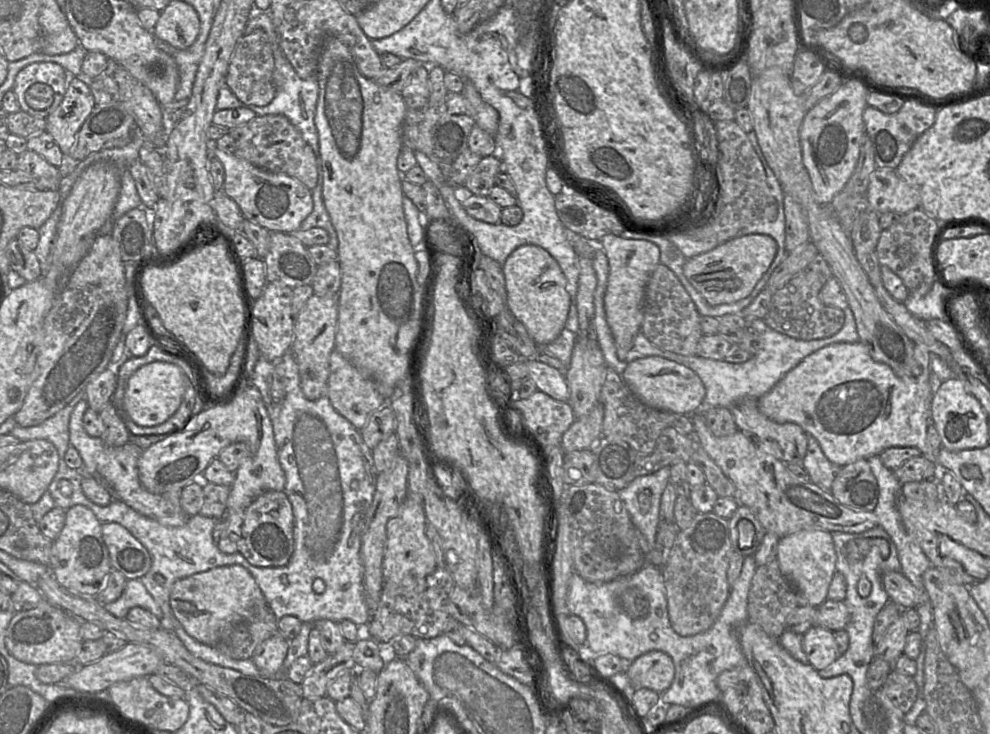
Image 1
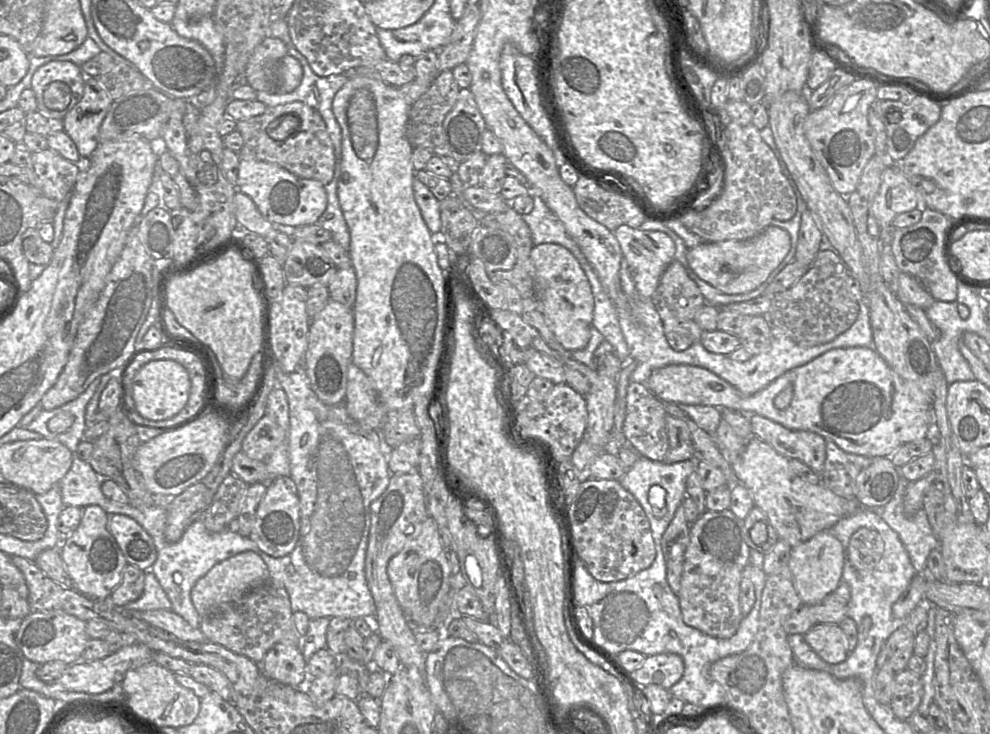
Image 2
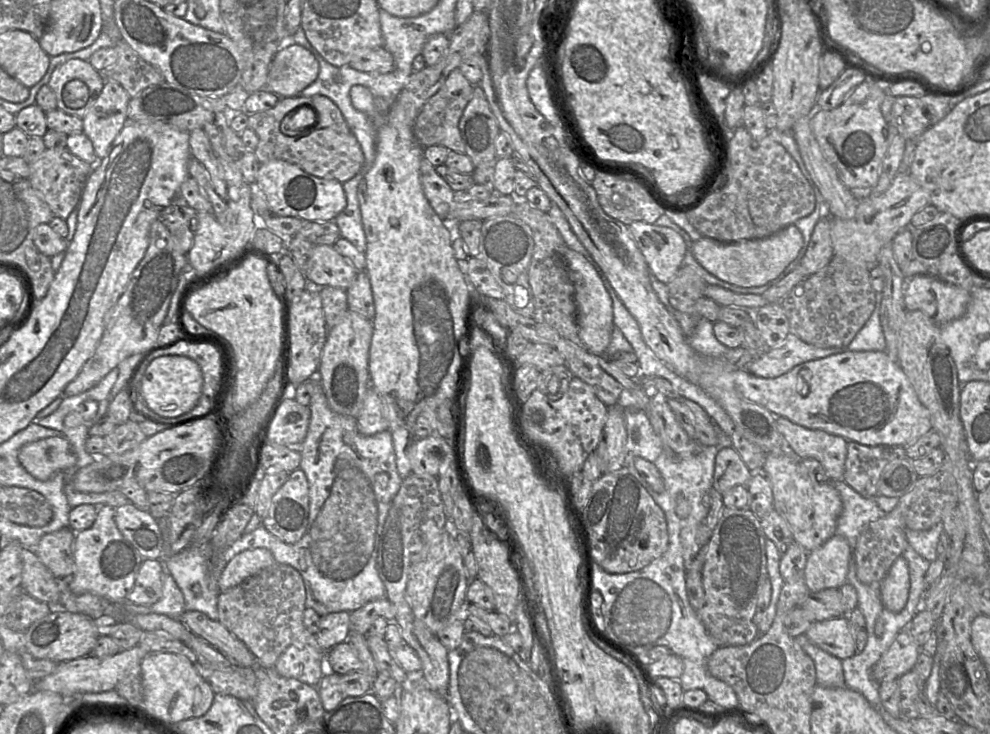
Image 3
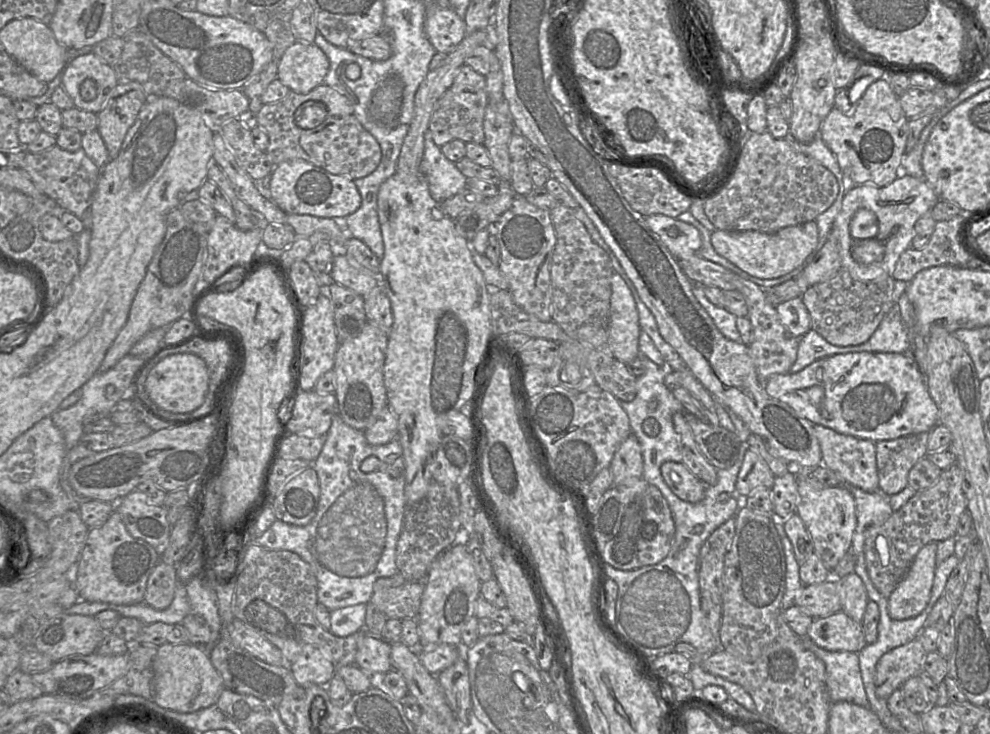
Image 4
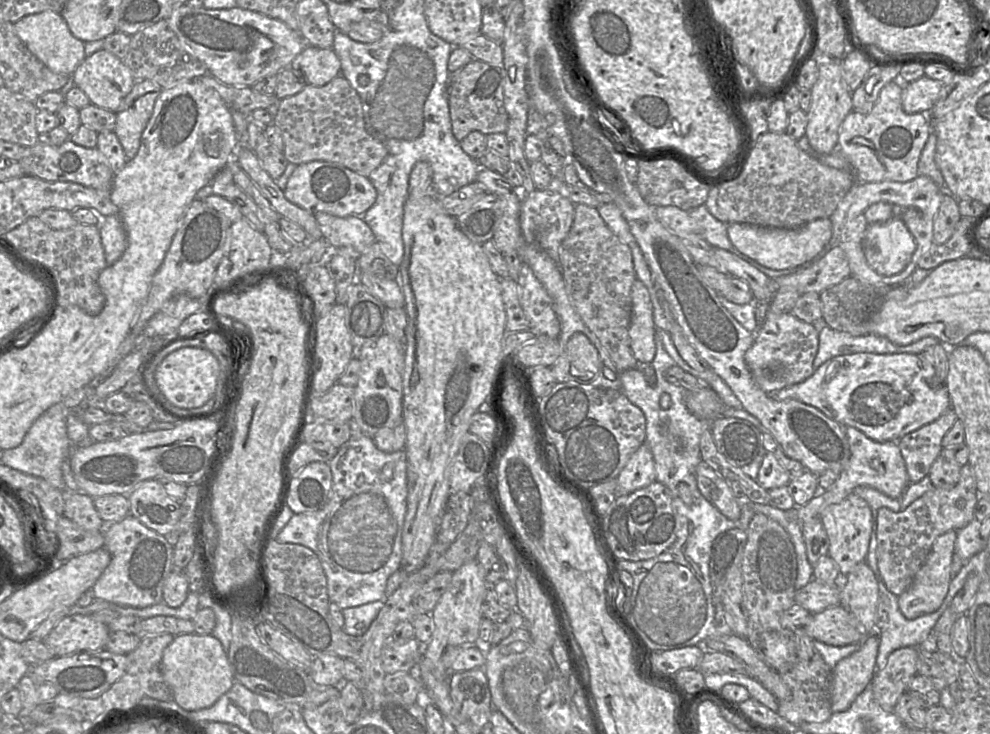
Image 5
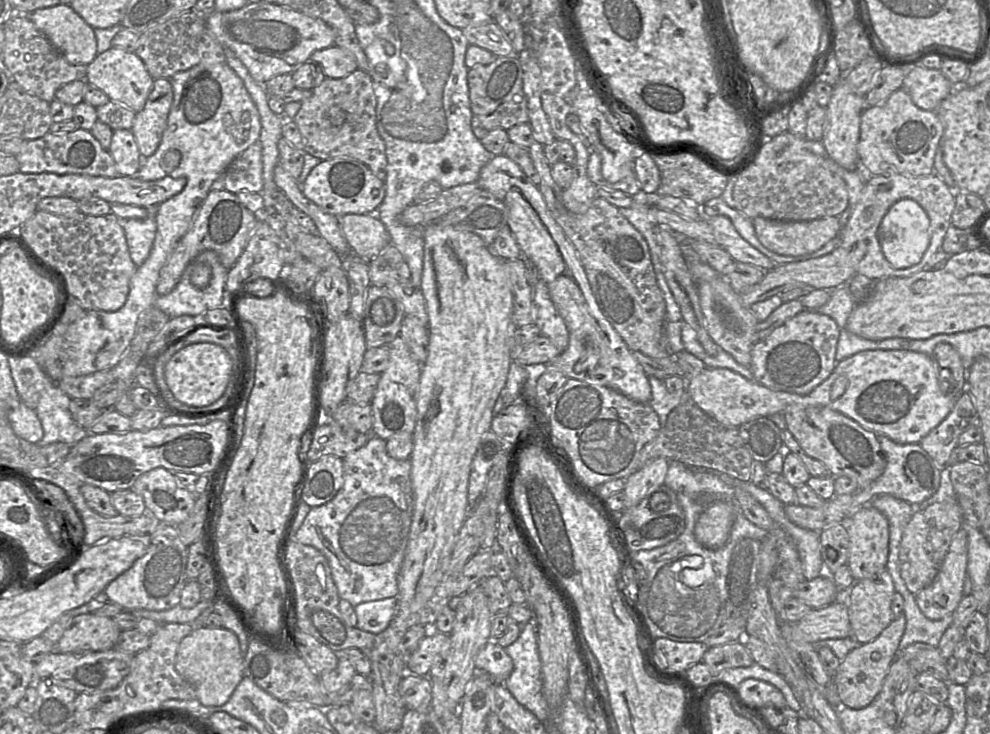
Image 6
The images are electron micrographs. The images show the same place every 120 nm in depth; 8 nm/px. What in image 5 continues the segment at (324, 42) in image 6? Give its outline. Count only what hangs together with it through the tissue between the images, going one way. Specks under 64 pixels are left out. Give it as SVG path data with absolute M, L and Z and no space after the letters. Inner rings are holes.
M181 5L173 12L171 15L167 18L167 23L169 28L176 34L178 37L182 47L184 50L192 55L193 57L197 58L201 62L205 64L208 70L208 74L213 76L215 79L217 79L222 84L228 85L228 86L237 86L237 87L251 87L253 84L255 84L257 81L261 80L262 78L278 74L282 70L285 70L287 68L290 68L293 60L296 58L296 56L303 51L303 49L309 45L303 36L300 34L298 30L292 30L290 29L284 22L274 19L271 17L268 17L264 14L261 14L259 12L242 9L242 8L232 8L232 9L205 9L205 8L192 8L187 5Z

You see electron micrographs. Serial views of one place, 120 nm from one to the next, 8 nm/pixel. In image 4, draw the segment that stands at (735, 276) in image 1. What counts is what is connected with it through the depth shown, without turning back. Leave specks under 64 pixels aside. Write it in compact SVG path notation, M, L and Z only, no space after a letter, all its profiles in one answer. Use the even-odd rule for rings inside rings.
M814 220L786 227L775 233L716 229L712 232L711 243L719 255L745 273L760 279L775 279L811 261L809 256L816 249L818 238L818 226Z

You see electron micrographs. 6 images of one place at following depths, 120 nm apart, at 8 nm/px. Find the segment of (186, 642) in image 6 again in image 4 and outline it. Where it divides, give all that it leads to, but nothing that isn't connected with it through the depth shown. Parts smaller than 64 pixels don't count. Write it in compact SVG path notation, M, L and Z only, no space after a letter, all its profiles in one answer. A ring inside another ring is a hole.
M164 644L153 658L154 702L161 708L179 713L192 713L213 705L224 687L223 680L212 665L208 650L194 644Z

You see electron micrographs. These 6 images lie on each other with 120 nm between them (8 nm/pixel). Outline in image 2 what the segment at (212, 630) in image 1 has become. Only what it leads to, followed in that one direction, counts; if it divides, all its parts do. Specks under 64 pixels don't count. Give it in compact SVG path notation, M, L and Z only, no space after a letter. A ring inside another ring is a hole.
M244 551L214 565L195 583L190 596L199 615L208 616L217 608L238 600L268 581L269 571L260 555L253 551Z

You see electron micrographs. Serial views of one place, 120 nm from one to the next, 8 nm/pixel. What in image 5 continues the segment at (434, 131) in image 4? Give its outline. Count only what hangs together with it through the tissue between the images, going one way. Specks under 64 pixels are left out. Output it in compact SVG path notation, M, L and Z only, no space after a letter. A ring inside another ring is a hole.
M473 60L460 71L452 73L448 104L452 133L459 142L474 131L484 135L505 133L509 124L509 115L505 109L501 68Z

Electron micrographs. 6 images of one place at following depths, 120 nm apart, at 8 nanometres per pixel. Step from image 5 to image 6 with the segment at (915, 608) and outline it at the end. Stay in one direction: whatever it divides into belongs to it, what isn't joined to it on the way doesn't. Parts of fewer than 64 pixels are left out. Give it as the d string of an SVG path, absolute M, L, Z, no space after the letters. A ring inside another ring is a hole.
M961 528L953 536L934 580L915 594L915 601L924 616L939 620L953 614L964 596L967 563L968 537Z

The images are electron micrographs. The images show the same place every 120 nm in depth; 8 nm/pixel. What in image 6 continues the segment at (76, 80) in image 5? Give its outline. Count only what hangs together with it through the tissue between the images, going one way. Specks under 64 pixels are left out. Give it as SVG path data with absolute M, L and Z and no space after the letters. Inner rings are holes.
M110 48L98 54L87 65L85 75L85 81L102 90L110 101L122 104L135 112L144 107L153 88L154 80L142 59L135 52L127 52L120 48Z

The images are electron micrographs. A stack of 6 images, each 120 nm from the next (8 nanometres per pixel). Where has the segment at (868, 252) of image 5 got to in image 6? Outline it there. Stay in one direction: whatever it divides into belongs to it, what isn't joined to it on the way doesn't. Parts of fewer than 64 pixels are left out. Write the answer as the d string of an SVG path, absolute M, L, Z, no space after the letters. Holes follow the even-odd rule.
M912 199L896 202L883 217L878 240L887 261L895 269L909 268L920 262L930 243L930 220L924 209Z

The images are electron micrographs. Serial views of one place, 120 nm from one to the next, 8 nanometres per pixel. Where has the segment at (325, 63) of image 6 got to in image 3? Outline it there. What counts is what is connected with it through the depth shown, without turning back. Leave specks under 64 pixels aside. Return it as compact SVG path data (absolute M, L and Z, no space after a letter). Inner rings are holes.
M290 41L275 55L265 89L280 98L298 96L316 80L318 74L317 59L302 46Z

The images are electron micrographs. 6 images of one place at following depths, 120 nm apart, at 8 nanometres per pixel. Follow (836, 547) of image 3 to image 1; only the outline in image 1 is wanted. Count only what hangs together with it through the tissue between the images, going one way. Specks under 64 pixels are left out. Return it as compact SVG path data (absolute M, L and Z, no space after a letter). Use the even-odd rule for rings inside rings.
M804 530L779 539L776 559L783 575L791 584L796 596L798 597L798 606L820 606L827 598L828 589L833 575L837 571L837 555L833 542L833 536L830 532L823 530Z

